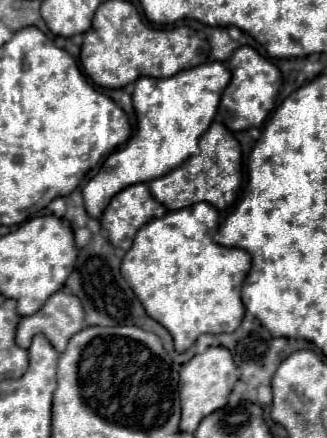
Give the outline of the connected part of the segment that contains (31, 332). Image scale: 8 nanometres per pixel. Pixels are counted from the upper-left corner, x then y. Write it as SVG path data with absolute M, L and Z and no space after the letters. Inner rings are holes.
M56 291L38 313L20 319L20 325L16 331L16 343L28 349L32 343L32 337L38 333L44 333L54 345L54 349L62 353L70 337L82 331L84 327L86 327L84 309L78 297L74 297L68 291Z

